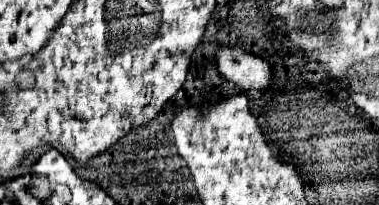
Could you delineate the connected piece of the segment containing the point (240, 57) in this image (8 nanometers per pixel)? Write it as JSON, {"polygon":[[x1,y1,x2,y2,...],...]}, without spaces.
{"polygon":[[219,47,217,65,221,75,243,91,267,91,273,85,271,65,257,55,243,51,241,47]]}

